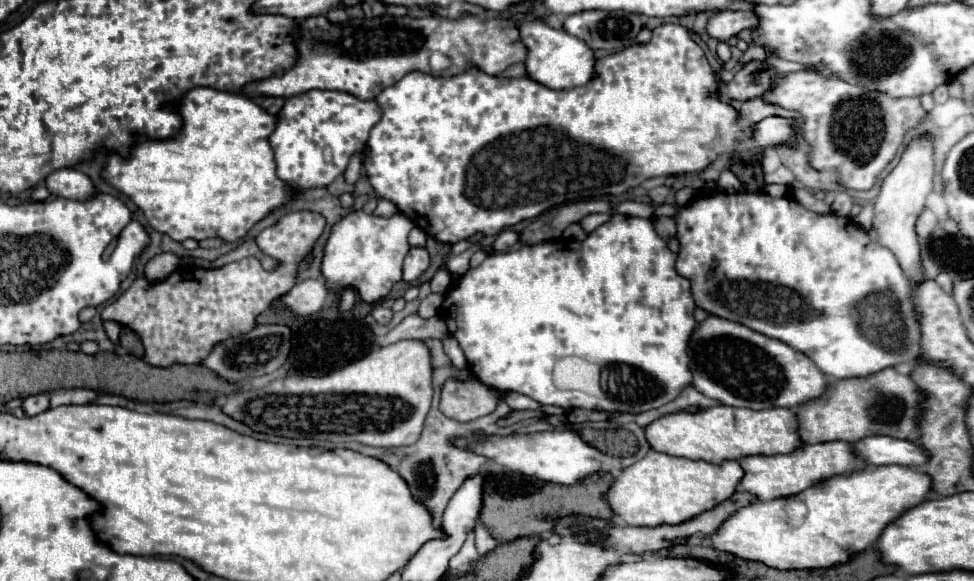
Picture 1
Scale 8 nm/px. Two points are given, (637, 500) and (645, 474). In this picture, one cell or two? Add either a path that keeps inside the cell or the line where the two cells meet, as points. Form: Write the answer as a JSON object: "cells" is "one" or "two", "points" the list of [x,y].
{"cells":"one","points":[[641,487]]}

